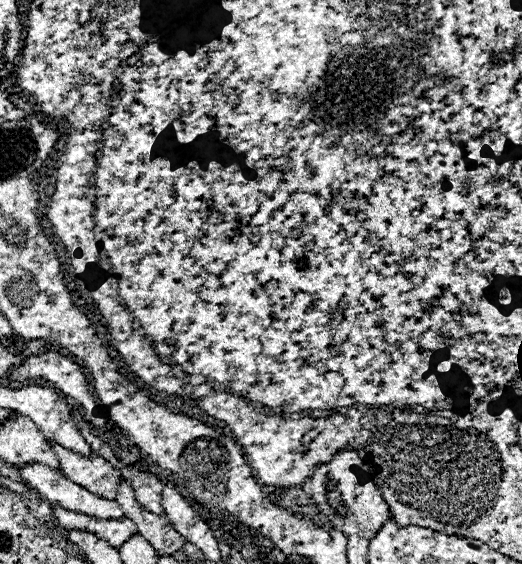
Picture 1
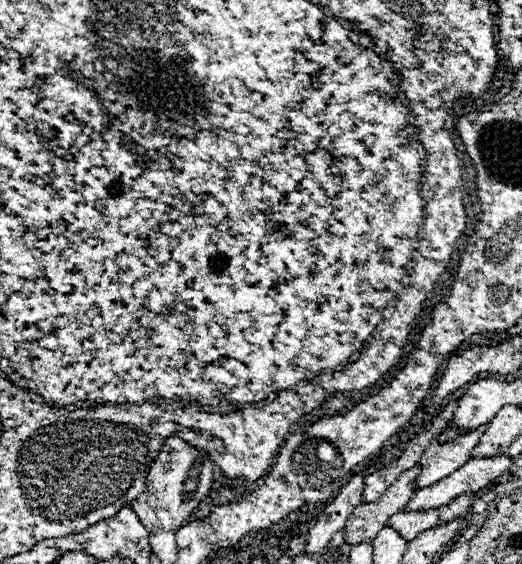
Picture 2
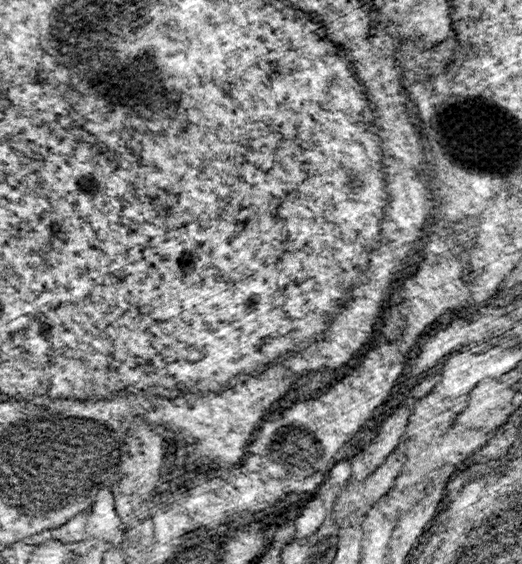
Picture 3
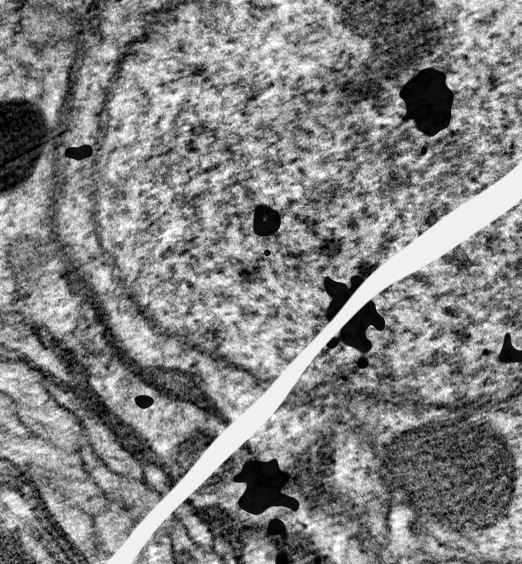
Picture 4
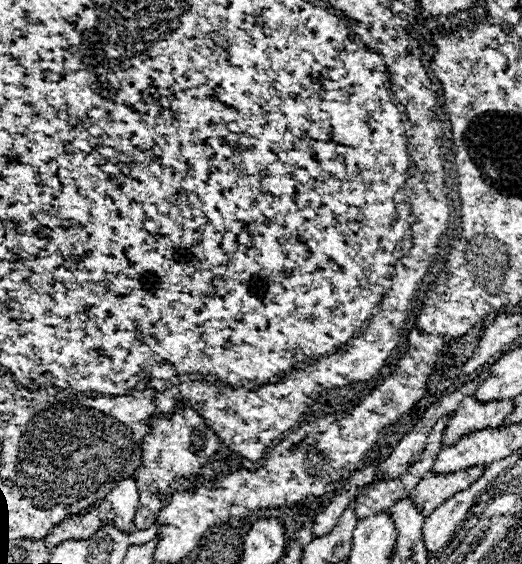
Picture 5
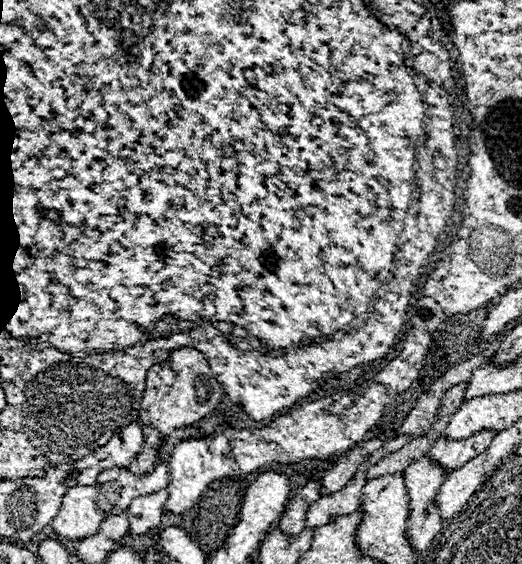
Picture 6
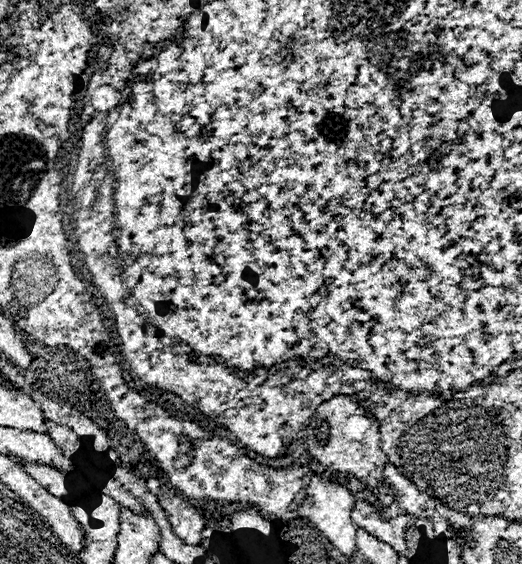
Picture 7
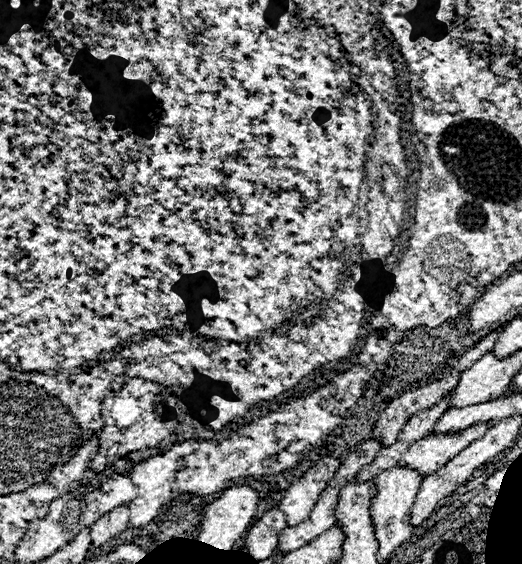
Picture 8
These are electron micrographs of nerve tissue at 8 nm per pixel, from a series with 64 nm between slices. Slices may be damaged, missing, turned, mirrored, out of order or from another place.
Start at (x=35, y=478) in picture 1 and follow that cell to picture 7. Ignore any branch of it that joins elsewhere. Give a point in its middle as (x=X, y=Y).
(x=33, y=447)

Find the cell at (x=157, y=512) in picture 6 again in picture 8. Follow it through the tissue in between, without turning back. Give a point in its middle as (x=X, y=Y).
(x=112, y=523)

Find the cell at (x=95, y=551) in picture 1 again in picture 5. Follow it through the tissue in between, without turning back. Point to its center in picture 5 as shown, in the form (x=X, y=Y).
(x=440, y=525)

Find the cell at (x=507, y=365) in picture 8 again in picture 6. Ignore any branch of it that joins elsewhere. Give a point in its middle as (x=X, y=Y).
(x=489, y=379)

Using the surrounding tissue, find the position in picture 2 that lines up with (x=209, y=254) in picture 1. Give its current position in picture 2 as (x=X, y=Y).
(x=312, y=254)

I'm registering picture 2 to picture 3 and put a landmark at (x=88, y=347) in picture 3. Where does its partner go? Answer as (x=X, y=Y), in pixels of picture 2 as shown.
(x=119, y=348)

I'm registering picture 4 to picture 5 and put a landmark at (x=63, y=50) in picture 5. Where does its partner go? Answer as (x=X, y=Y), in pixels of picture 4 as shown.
(x=455, y=48)

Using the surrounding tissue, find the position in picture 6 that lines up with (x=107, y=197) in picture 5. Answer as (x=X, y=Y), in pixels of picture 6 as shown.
(x=121, y=165)

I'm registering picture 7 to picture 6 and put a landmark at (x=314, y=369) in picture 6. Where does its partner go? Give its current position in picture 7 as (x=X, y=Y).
(x=215, y=400)

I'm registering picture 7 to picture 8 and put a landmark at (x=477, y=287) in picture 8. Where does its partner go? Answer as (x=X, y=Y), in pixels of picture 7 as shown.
(x=7, y=304)

